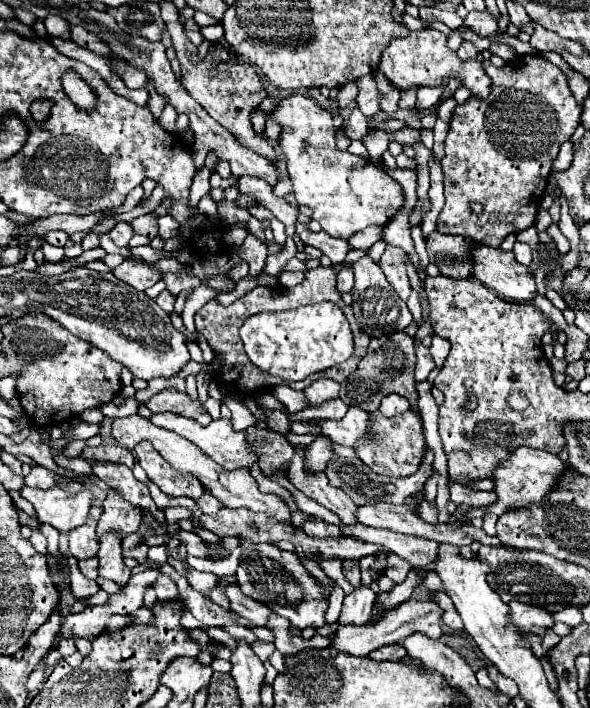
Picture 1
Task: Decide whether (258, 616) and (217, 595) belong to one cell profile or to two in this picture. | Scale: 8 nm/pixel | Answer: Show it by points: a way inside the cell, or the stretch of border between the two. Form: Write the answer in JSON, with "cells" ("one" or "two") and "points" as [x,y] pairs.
{"cells":"two","points":[[230,610],[231,603],[229,602],[229,598],[227,598],[226,591],[228,590],[228,585],[238,585]]}

